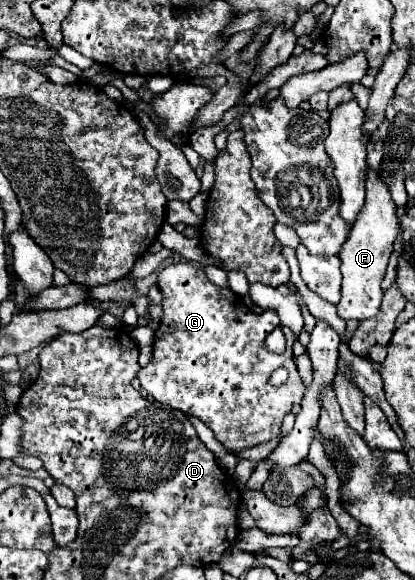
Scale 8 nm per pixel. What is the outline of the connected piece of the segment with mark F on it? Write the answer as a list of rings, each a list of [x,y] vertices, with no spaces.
[[[368,171],[366,177],[366,205],[360,211],[360,217],[350,227],[350,233],[342,245],[340,259],[342,259],[342,299],[336,305],[338,315],[344,321],[364,321],[374,317],[380,311],[384,291],[380,287],[384,275],[388,257],[392,253],[392,243],[398,235],[398,219],[396,219],[396,205],[392,197],[388,197],[388,189],[384,189],[384,183],[378,177],[378,171]]]

